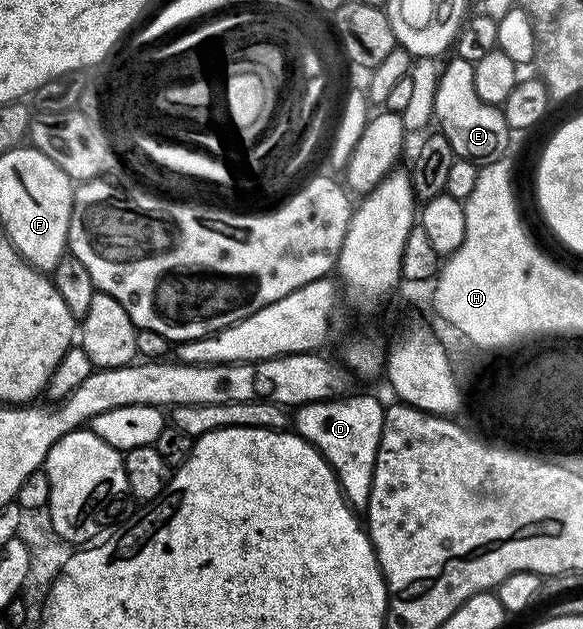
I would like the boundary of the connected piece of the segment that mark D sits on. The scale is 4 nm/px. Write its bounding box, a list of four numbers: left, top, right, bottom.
[291,394,386,508]

